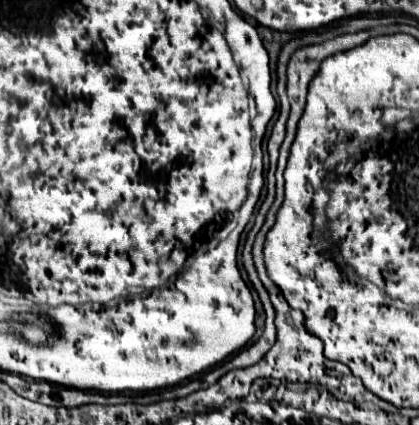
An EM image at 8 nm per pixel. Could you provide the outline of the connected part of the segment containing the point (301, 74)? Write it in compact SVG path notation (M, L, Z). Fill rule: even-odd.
M372 28L370 30L362 30L362 32L356 32L356 34L340 34L332 40L326 40L322 44L312 44L312 46L302 46L298 48L292 56L290 56L290 62L288 62L288 80L286 80L286 92L288 92L288 100L290 100L290 116L288 116L288 122L286 122L286 136L284 136L284 142L280 146L280 160L278 160L278 170L284 172L286 168L286 160L288 160L288 152L290 152L290 144L294 140L294 134L296 134L296 124L304 112L304 106L306 106L306 88L308 88L308 82L310 78L318 72L318 66L322 62L322 58L330 56L330 54L336 54L336 52L342 52L342 50L348 50L348 48L356 48L360 44L364 44L370 36L374 36Z

